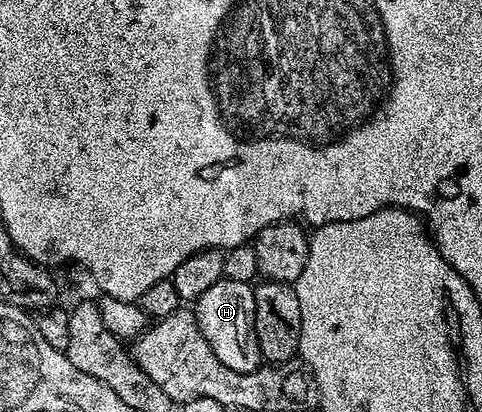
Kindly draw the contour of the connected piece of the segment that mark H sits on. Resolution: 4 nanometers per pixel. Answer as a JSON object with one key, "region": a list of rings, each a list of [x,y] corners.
{"region":[[[222,277],[195,301],[197,324],[207,337],[207,345],[227,365],[227,369],[235,369],[235,373],[251,373],[262,366],[259,353],[259,341],[255,337],[255,297],[253,287],[243,281],[231,281]]]}

